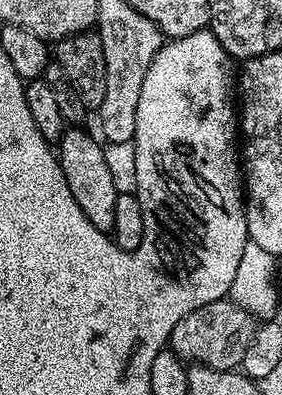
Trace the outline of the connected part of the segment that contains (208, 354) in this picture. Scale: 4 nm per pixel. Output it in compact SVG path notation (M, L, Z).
M230 299L213 301L212 304L194 309L177 322L171 333L169 348L188 363L204 365L214 370L235 370L243 363L245 348L255 334L256 325L255 316Z

